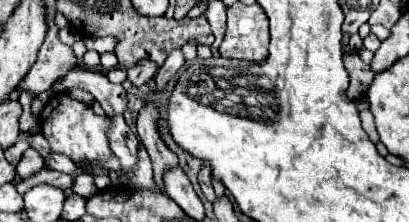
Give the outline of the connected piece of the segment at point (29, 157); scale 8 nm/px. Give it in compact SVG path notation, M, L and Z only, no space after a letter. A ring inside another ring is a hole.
M27 148L27 150L23 152L23 156L21 156L21 162L17 164L19 178L25 178L25 176L29 176L29 174L37 172L37 170L41 170L43 166L45 166L45 160L43 160L43 156L41 156L37 150L33 150L33 148Z

